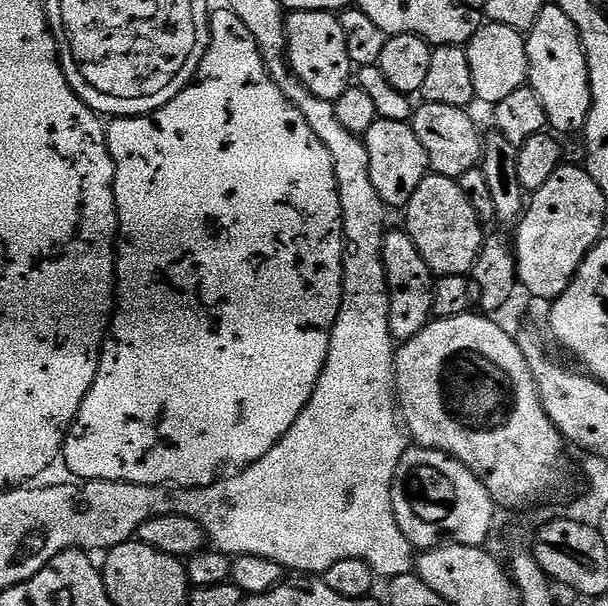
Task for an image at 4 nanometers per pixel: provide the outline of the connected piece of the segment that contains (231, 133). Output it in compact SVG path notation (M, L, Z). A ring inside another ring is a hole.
M216 24L212 28L212 33L207 33L206 47L200 57L200 65L196 75L192 77L192 83L176 95L176 97L158 112L153 112L147 118L137 118L135 120L113 119L108 128L108 140L106 147L108 156L112 159L114 166L114 178L112 179L112 201L116 203L116 222L118 225L118 251L115 253L116 275L114 277L114 311L110 321L110 327L105 335L104 343L100 350L100 361L94 382L78 410L76 420L68 435L64 438L62 449L62 464L68 467L68 472L72 476L77 476L80 482L99 482L102 484L136 484L139 488L163 489L163 484L173 484L176 490L199 490L210 488L217 483L219 474L223 468L236 468L232 470L243 470L249 468L254 462L258 462L265 456L271 448L282 439L294 426L298 414L310 402L314 394L314 386L324 369L326 354L330 346L332 337L332 327L338 318L338 310L342 302L342 290L344 289L344 242L342 239L342 217L340 214L340 195L337 192L336 177L330 171L330 164L327 160L316 153L317 145L311 139L307 140L294 125L288 121L288 104L284 101L285 93L271 82L260 84L260 74L262 75L262 64L258 59L257 49L251 39L243 40L232 28L227 28L224 24Z

